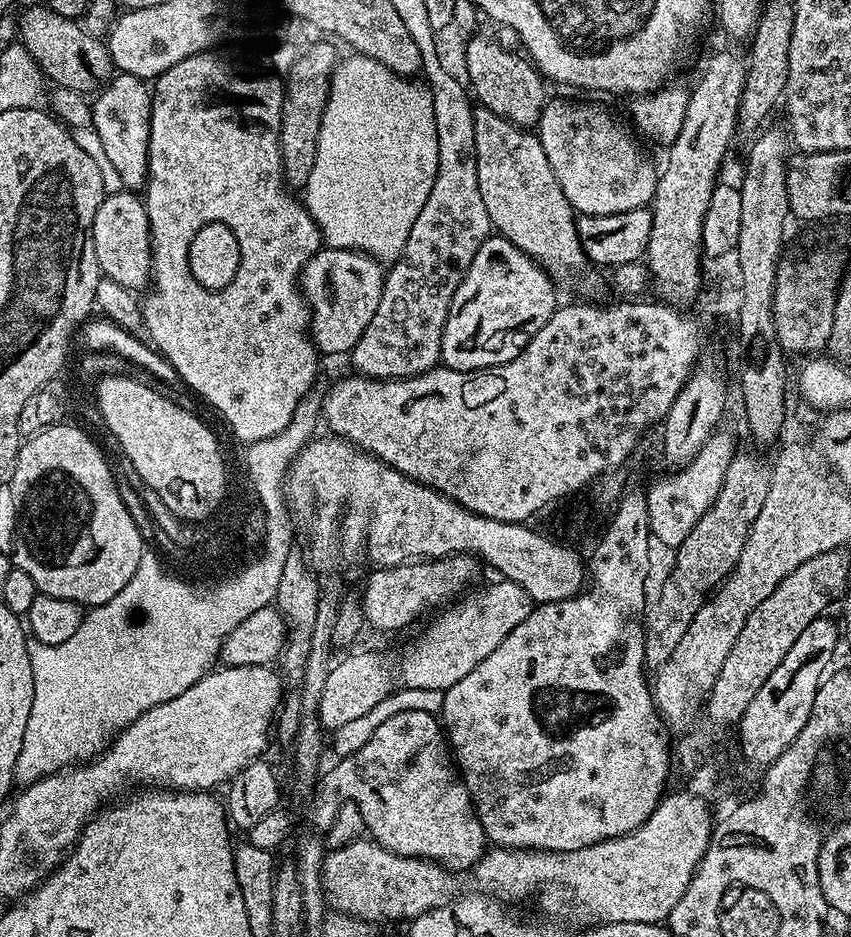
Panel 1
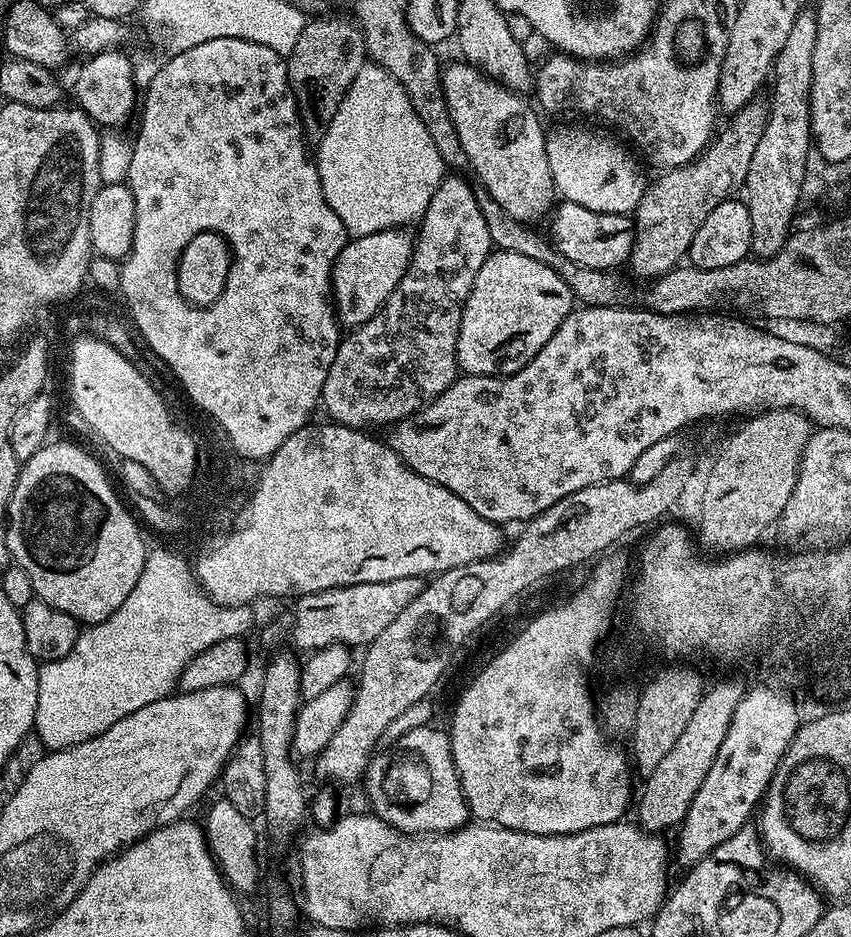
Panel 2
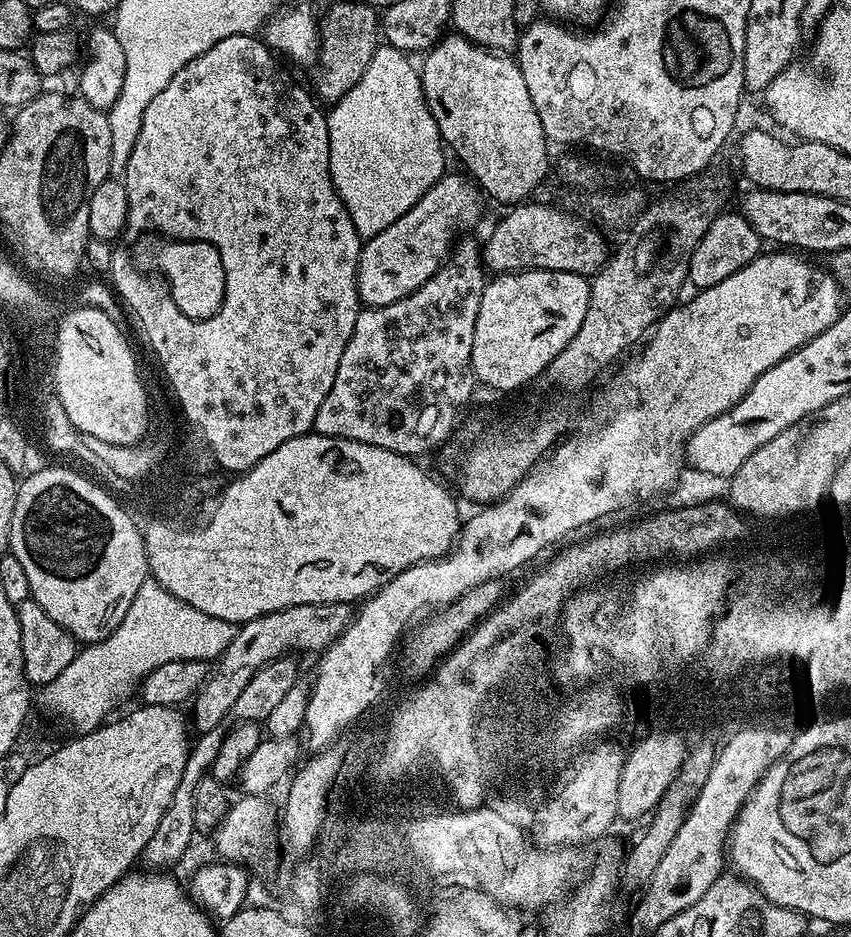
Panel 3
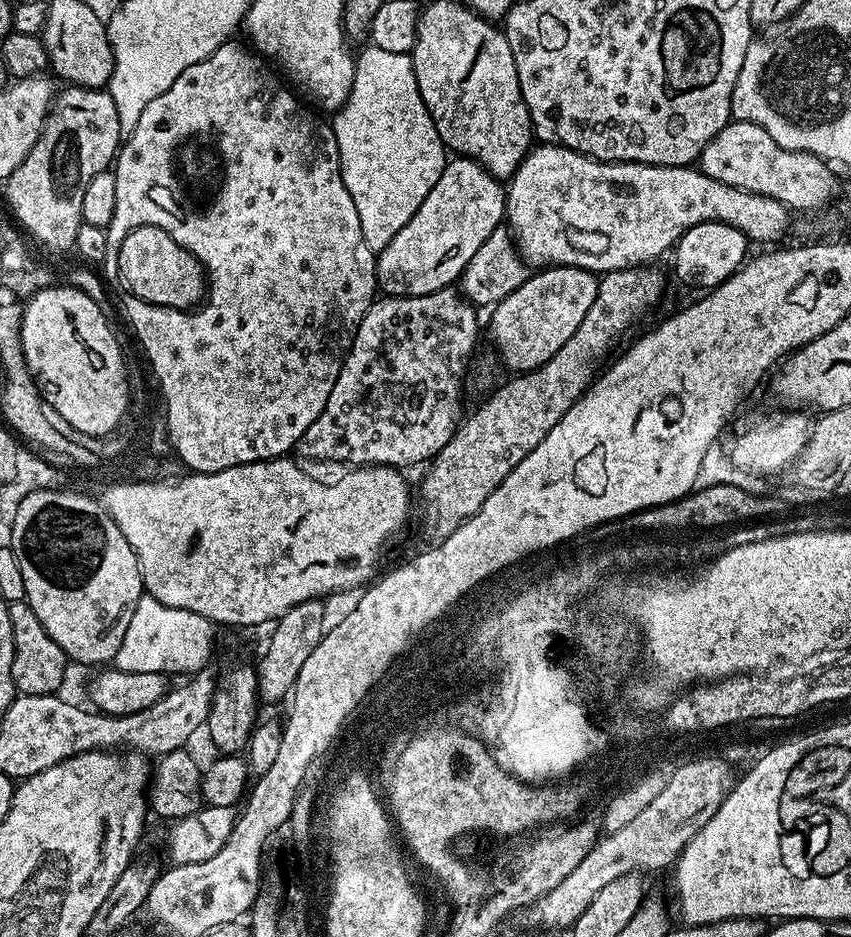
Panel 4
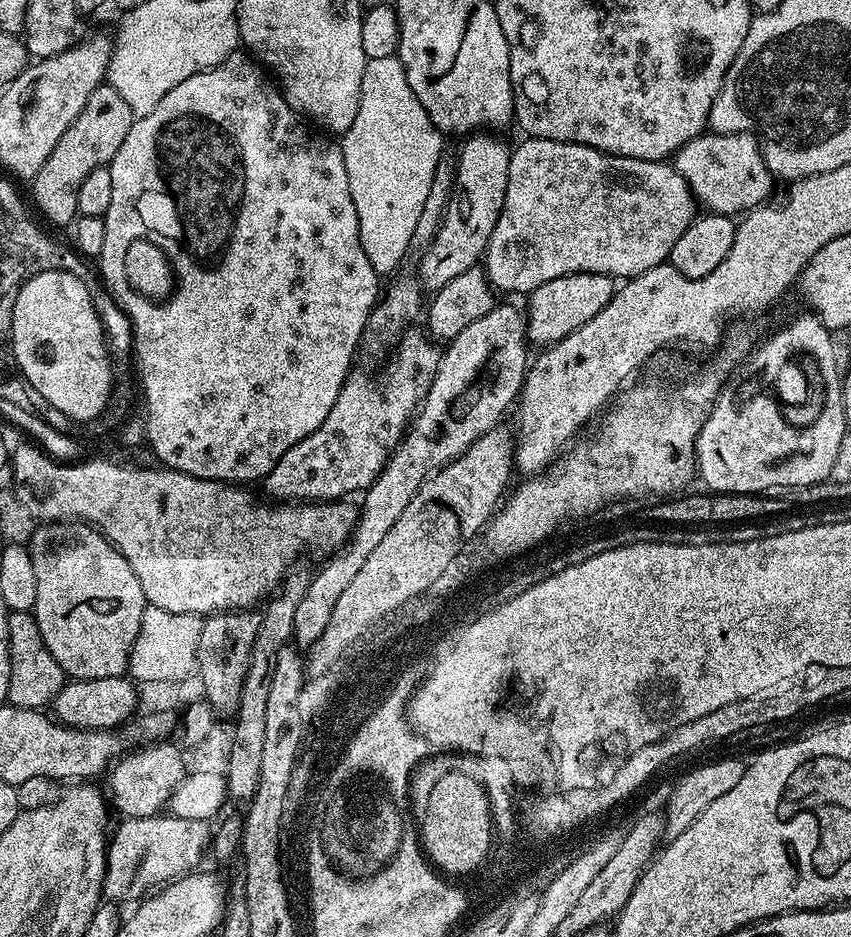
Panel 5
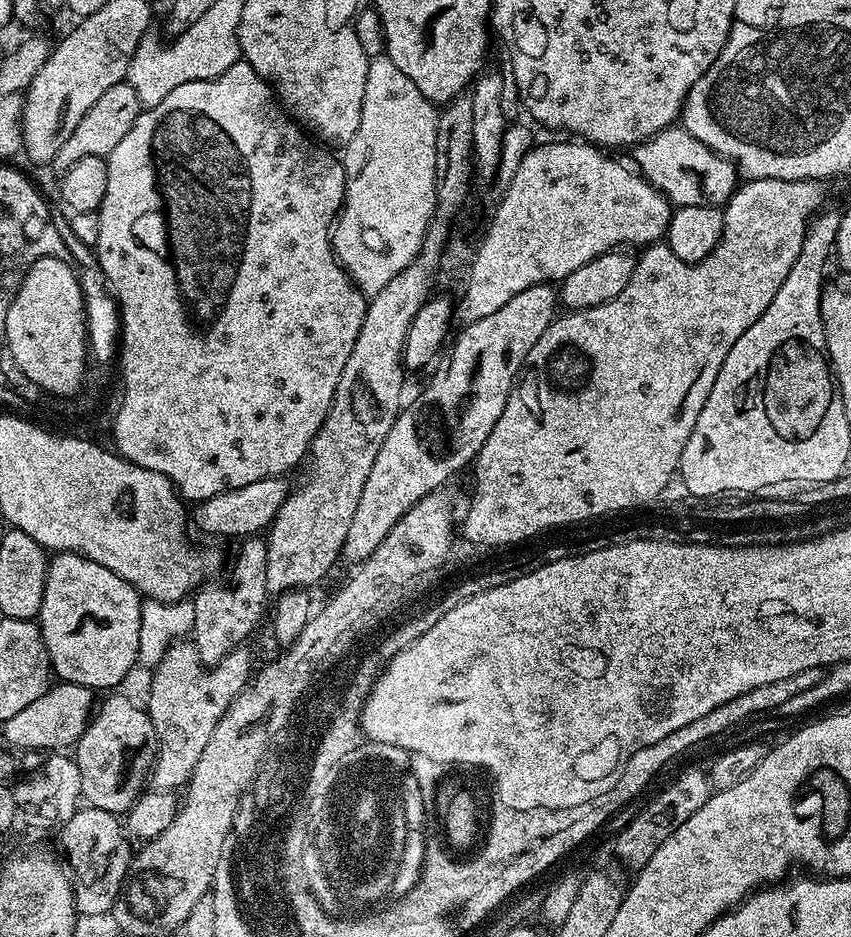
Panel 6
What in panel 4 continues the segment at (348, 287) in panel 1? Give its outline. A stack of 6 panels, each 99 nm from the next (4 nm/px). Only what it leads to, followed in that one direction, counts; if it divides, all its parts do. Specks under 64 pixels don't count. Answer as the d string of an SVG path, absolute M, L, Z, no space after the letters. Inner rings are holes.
M452 158L447 161L442 170L442 174L438 178L438 182L434 186L434 190L430 190L430 194L426 194L426 198L422 202L422 206L418 206L418 210L414 214L414 218L410 218L410 222L406 222L406 226L402 226L402 230L398 230L398 234L394 234L394 238L390 238L387 246L380 251L376 257L376 282L379 291L384 296L425 296L426 294L434 294L440 292L443 288L455 285L463 276L466 266L470 262L470 258L474 258L474 254L478 254L482 242L486 242L486 238L490 238L490 234L494 234L496 228L501 227L506 220L506 188L501 181L497 180L488 171L483 168L477 160L467 158Z

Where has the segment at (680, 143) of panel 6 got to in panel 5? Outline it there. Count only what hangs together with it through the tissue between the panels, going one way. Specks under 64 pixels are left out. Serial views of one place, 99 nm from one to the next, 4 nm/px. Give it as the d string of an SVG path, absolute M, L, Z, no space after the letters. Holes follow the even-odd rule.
M712 132L698 135L678 149L674 157L674 167L678 174L682 174L682 178L686 178L697 201L703 207L705 204L709 213L718 216L735 217L736 212L747 214L771 197L768 195L772 192L774 177L764 161L761 141L750 132Z

